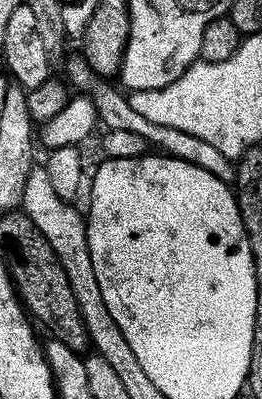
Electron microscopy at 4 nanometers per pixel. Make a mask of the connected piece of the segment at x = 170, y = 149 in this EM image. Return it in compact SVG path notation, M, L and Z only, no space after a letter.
M105 83L92 97L97 120L105 130L133 131L133 133L142 135L143 138L147 139L151 146L162 148L159 150L169 156L181 158L186 162L193 162L196 166L218 175L219 178L229 183L235 180L235 166L231 158L222 155L216 147L211 146L204 139L199 139L198 136L187 135L186 132L180 131L178 128L151 123L150 119L145 119L138 111L134 111L130 106L128 97L125 94L120 95L121 90L119 88L116 89L112 88L112 85Z

